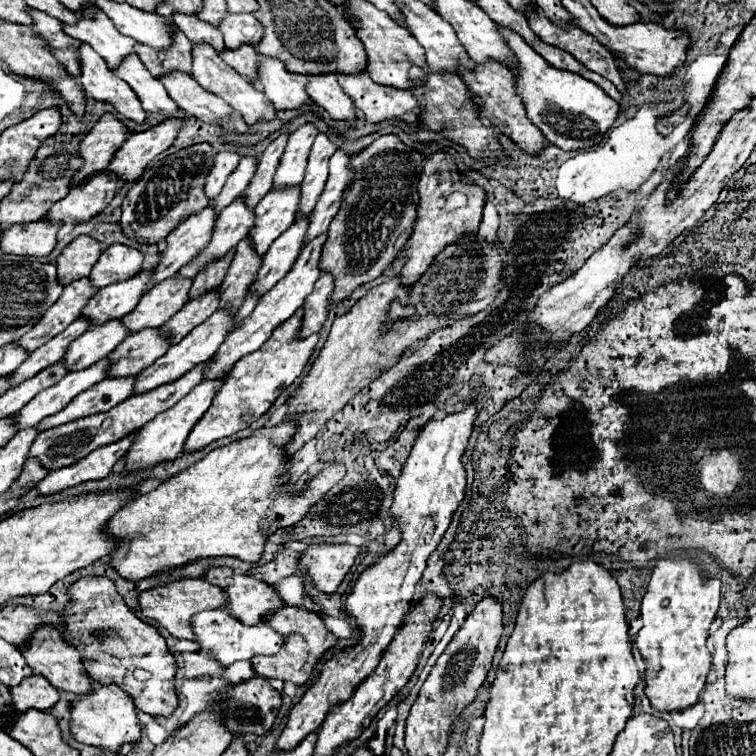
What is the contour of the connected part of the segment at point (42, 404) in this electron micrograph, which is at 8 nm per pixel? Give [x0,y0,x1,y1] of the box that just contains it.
[17,358,109,430]

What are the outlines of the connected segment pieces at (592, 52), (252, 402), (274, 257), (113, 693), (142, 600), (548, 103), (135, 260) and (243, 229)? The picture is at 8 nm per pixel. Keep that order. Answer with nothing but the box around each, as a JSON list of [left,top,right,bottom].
[[527,6,625,92],[185,308,319,452],[251,216,309,294],[71,684,141,752],[139,578,227,640],[497,26,619,150],[89,244,145,288],[179,198,255,278]]

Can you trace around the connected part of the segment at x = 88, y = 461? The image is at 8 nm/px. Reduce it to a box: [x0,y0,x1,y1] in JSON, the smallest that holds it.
[37,432,137,494]

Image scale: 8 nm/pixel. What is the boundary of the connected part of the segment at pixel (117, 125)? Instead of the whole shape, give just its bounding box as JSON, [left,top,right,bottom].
[73,112,129,182]

